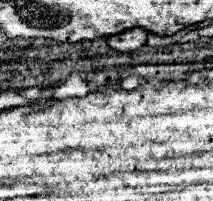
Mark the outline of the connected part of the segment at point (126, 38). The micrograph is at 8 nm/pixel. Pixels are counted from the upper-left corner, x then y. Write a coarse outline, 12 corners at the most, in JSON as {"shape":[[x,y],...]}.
{"shape":[[143,28],[109,36],[117,52],[135,52],[145,44]]}

